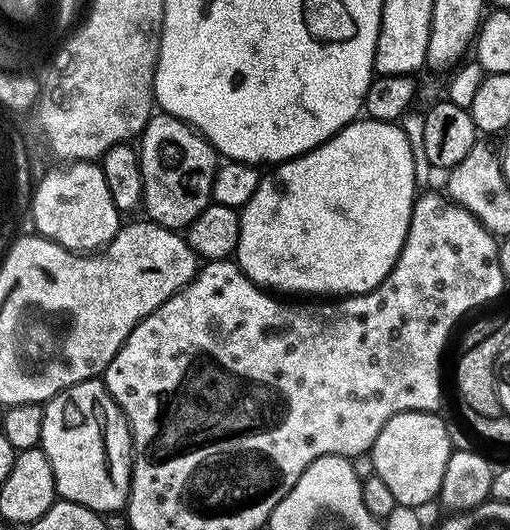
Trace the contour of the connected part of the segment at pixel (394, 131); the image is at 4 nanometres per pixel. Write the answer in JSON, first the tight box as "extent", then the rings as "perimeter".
{"extent":[233,119,417,295],"perimeter":[[[356,119],[351,124],[345,126],[342,131],[335,137],[330,137],[323,145],[319,145],[315,149],[310,149],[308,153],[303,153],[300,157],[294,157],[292,161],[280,161],[274,166],[272,173],[264,172],[259,179],[259,186],[257,191],[253,191],[253,199],[249,199],[249,203],[245,203],[239,215],[239,222],[241,223],[241,235],[237,239],[237,247],[233,254],[234,260],[241,267],[243,274],[247,276],[254,285],[258,285],[260,289],[274,291],[279,295],[291,295],[287,293],[307,293],[303,295],[350,295],[352,293],[367,293],[371,289],[375,289],[385,279],[385,275],[389,275],[391,268],[397,263],[400,251],[403,250],[403,244],[407,238],[409,231],[409,223],[411,222],[411,212],[415,206],[415,199],[417,196],[417,188],[415,189],[415,153],[411,150],[411,141],[407,138],[407,133],[403,130],[402,124],[393,121],[373,121],[370,119]]]}

